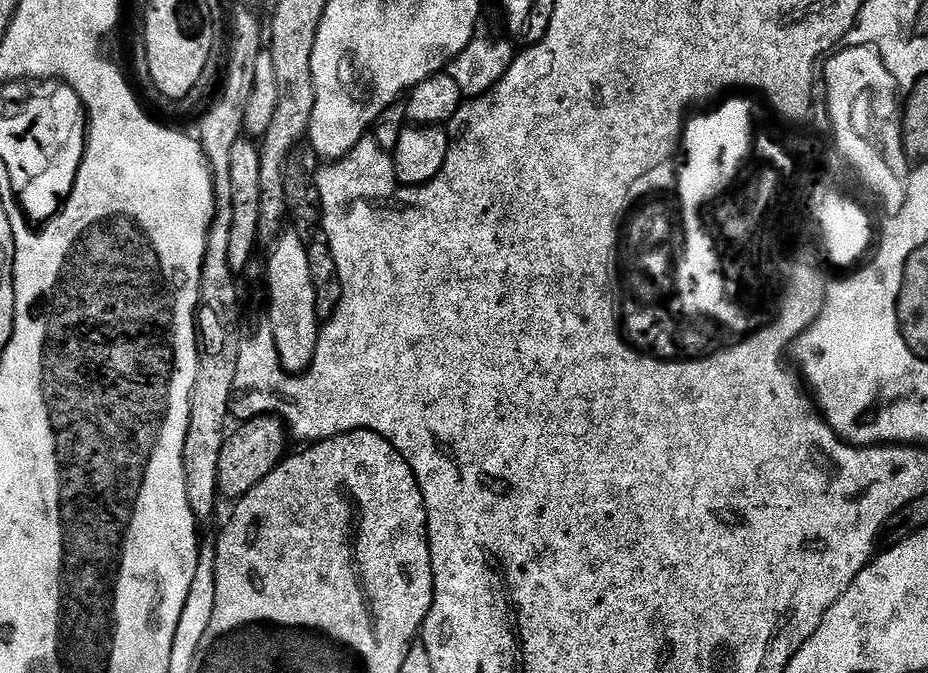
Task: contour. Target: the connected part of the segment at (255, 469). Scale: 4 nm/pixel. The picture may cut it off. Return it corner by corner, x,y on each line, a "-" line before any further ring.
255,416
239,425
237,432
229,431
224,438
222,454
218,454
217,486
219,495
235,502
250,491
266,474
273,472
284,459
286,429
276,416

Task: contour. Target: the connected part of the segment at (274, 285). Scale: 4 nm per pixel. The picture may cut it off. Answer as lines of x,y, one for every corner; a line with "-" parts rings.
295,231
277,235
268,252
268,324
274,338
276,359
285,372
299,374
308,369
316,349
318,313
305,241

